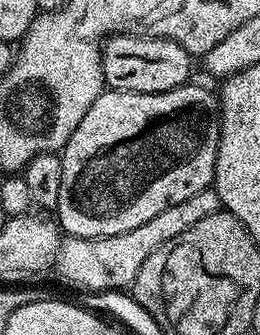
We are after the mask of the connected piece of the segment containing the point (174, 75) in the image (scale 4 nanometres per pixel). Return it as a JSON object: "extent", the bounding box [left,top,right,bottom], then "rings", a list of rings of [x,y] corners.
{"extent":[103,35,194,93],"rings":[[[121,35],[107,44],[103,56],[105,84],[113,91],[130,93],[162,93],[183,87],[189,82],[188,74],[191,73],[194,63],[193,56],[186,49],[163,37],[146,39]]]}

